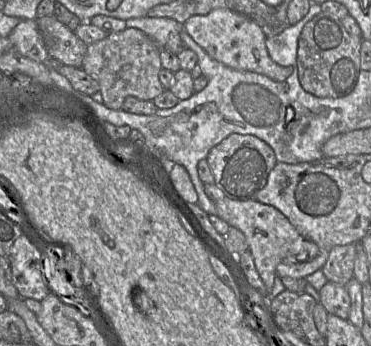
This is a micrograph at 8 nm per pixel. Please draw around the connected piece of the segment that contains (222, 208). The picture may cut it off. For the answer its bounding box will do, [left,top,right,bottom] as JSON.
[215,197,318,294]

